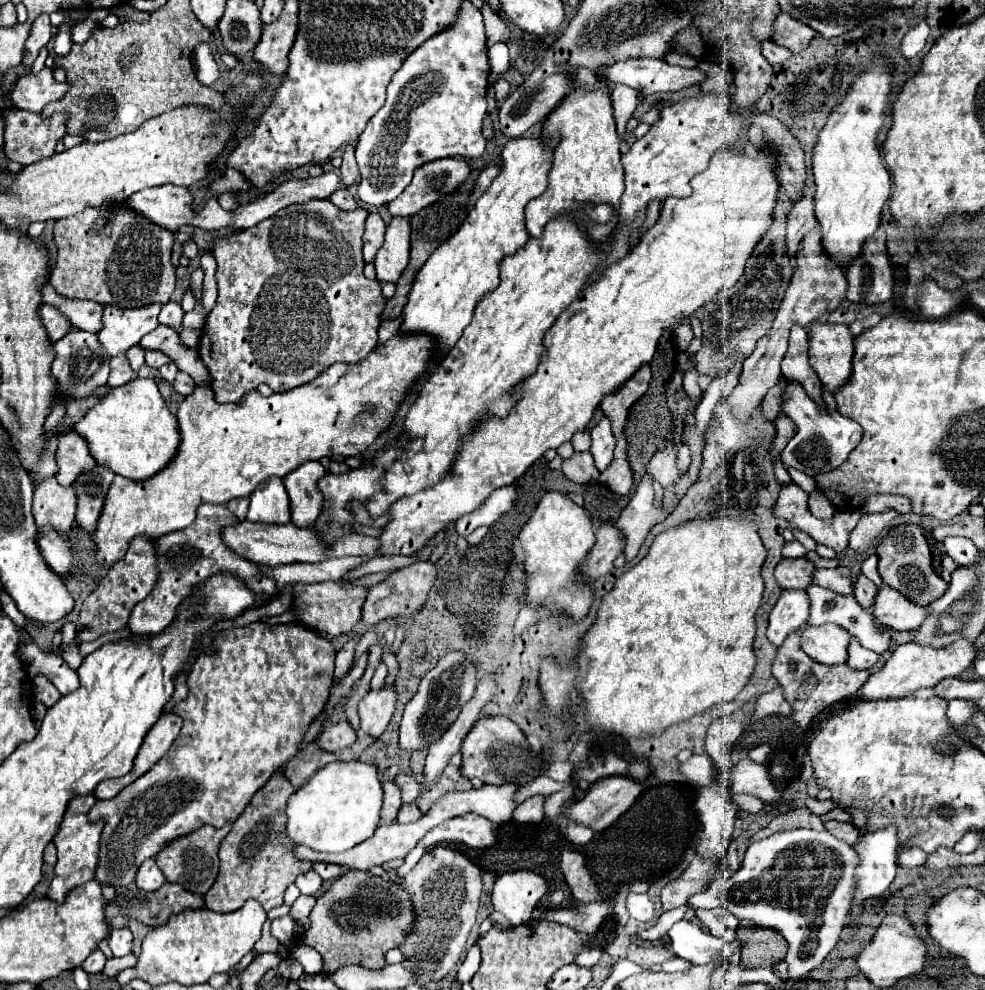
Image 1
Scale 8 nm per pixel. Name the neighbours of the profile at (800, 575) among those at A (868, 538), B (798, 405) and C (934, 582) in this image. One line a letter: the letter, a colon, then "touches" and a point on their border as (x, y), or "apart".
A: apart
B: apart
C: apart

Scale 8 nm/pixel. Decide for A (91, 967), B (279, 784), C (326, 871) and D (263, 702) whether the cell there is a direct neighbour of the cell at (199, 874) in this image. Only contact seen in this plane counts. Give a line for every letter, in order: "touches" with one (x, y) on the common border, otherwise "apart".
A: apart
B: touches (218, 859)
C: apart
D: touches (191, 832)

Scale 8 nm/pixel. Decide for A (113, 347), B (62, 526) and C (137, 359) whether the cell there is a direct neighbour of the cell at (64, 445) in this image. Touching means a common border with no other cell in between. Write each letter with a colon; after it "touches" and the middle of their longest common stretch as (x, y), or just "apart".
A: apart
B: touches (59, 483)
C: apart

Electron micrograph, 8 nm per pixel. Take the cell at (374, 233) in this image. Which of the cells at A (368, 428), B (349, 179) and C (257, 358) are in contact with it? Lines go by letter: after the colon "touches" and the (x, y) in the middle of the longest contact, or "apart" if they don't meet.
A: apart
B: apart
C: touches (361, 240)

